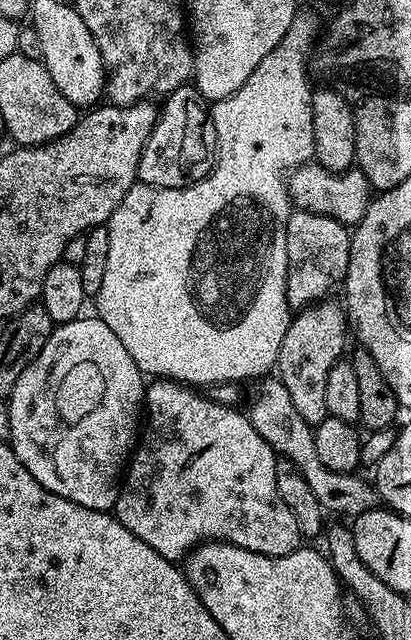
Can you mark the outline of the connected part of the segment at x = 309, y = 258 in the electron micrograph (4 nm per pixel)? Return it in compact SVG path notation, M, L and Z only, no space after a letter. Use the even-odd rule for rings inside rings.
M293 210L288 216L286 225L286 257L288 272L286 273L286 297L289 308L299 309L309 307L311 303L321 302L333 294L332 290L339 288L344 282L344 274L350 261L350 231L345 224L318 213Z

